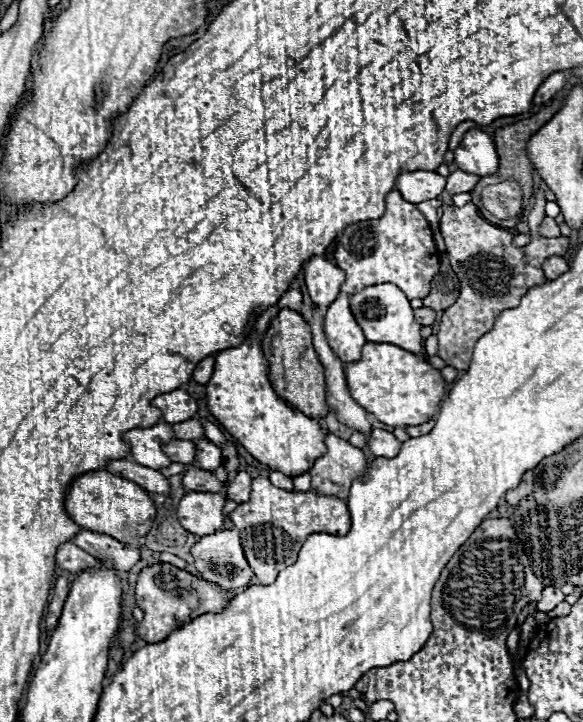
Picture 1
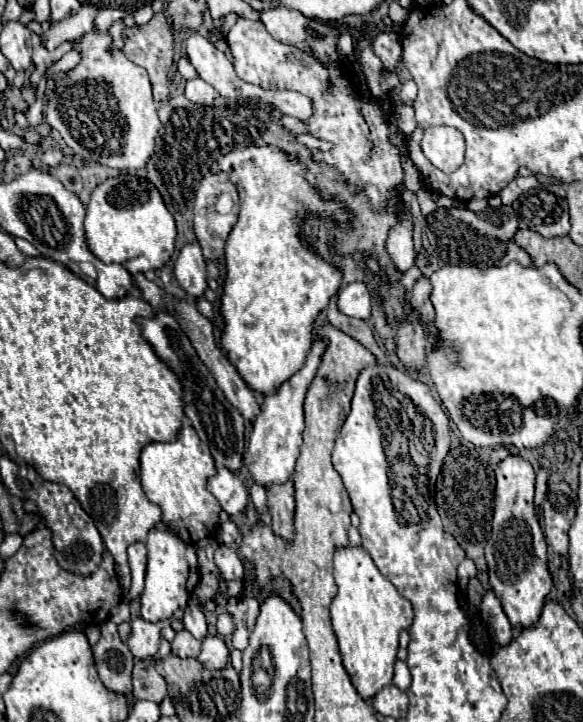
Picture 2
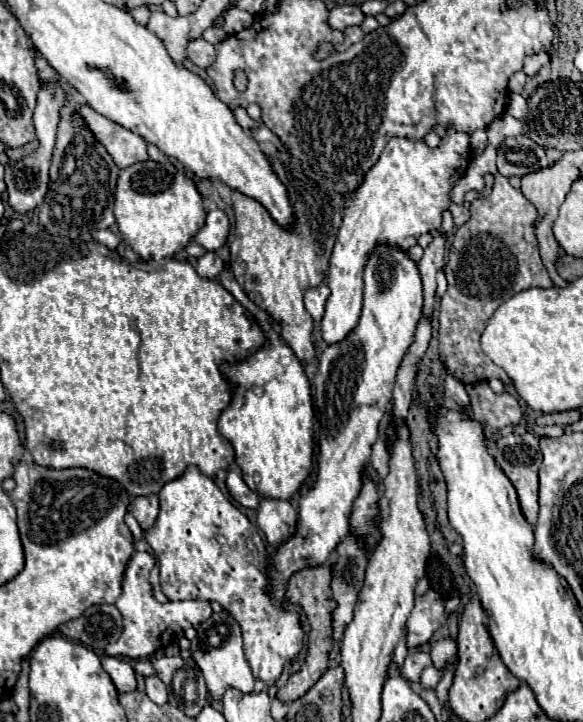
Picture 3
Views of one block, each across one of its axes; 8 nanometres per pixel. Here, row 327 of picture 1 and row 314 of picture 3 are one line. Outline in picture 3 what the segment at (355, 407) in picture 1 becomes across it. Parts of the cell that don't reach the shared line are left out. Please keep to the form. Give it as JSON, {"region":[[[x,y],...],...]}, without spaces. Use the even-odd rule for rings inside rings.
{"region":[[[318,284],[316,288],[310,288],[306,294],[304,294],[304,306],[306,310],[310,312],[310,316],[318,322],[322,320],[322,314],[324,314],[324,304],[326,304],[326,298],[330,294],[330,288],[326,284]]]}

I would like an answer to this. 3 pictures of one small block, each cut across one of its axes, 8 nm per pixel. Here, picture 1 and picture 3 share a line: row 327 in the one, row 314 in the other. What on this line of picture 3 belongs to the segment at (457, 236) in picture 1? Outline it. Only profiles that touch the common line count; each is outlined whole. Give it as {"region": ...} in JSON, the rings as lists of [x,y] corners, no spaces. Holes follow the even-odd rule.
{"region":[[[498,174],[492,194],[474,200],[470,214],[472,218],[454,232],[450,260],[444,266],[448,290],[440,300],[438,352],[444,356],[444,366],[464,386],[480,384],[490,378],[512,386],[508,374],[480,350],[480,336],[502,302],[528,288],[554,286],[538,256],[534,226],[538,212],[520,190],[514,190],[508,180]]]}

